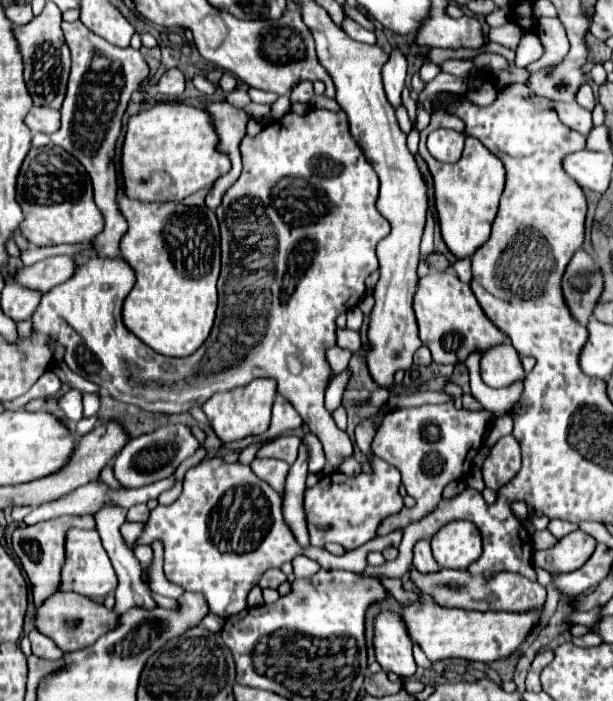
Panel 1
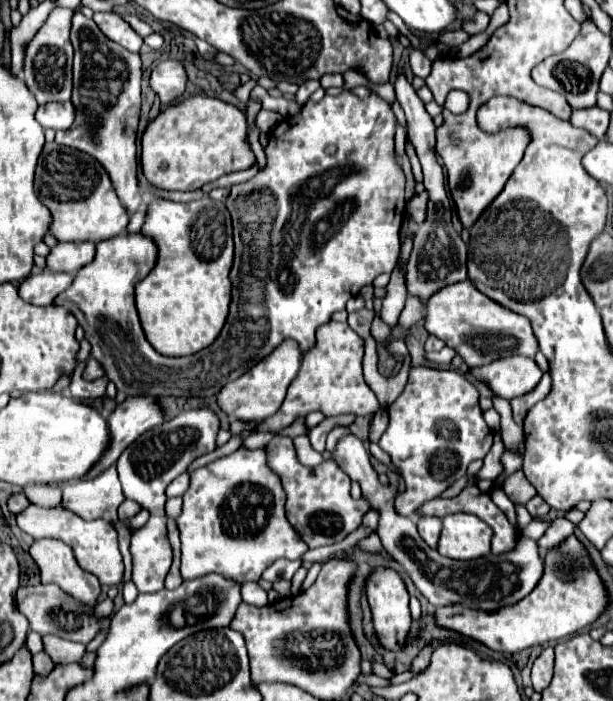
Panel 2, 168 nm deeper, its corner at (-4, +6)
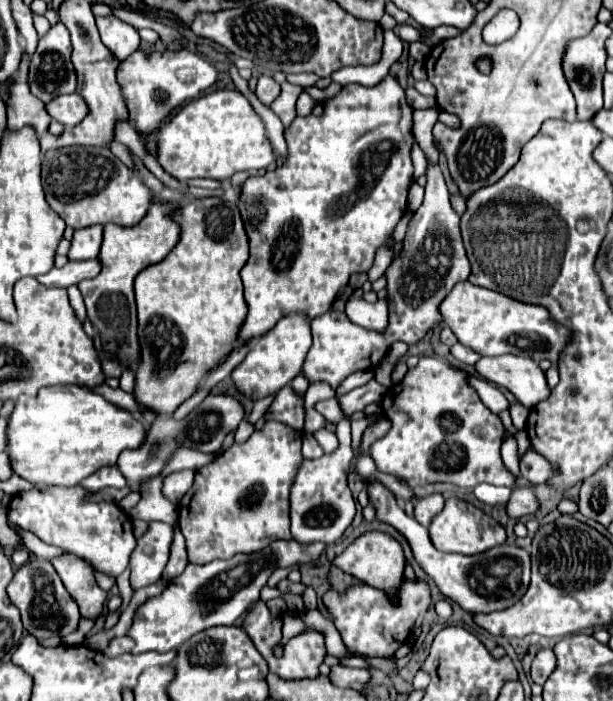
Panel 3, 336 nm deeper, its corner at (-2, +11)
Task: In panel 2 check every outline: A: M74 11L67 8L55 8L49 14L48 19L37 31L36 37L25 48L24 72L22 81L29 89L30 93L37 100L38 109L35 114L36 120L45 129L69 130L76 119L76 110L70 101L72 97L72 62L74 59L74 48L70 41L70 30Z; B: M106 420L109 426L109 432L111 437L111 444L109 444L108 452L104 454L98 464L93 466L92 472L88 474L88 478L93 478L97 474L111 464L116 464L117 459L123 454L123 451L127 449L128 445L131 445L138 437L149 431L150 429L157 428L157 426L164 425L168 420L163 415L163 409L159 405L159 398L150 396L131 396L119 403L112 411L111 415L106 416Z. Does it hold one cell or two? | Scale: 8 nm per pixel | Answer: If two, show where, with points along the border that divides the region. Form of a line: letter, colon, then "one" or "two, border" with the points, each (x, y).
A: two, border (69, 101), (49, 101), (38, 106)
B: one

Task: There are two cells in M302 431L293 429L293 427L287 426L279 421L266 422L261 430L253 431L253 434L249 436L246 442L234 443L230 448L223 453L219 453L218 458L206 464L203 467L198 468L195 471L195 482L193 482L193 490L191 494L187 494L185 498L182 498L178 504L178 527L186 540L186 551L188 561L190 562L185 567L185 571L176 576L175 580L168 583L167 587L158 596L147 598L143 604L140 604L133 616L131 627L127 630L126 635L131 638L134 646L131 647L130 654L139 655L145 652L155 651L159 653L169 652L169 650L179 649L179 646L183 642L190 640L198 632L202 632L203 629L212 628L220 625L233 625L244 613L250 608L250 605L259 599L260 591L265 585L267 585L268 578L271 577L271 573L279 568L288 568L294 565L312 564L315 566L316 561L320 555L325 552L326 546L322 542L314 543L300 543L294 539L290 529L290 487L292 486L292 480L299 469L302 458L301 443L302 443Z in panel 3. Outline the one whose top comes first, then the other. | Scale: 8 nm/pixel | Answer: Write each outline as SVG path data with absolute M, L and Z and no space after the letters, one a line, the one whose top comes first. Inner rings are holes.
M269 421L265 423L261 430L253 431L253 434L249 436L246 442L232 444L228 450L219 453L217 459L195 471L195 482L193 482L191 494L187 494L178 504L178 527L180 527L185 537L188 561L191 564L203 565L216 559L230 560L232 556L260 552L260 550L271 545L275 540L291 541L294 539L290 529L290 487L292 486L292 480L297 473L297 469L299 469L302 458L304 458L301 455L301 439L302 431L295 430L293 427L279 421Z
M275 540L254 554L236 555L230 560L216 559L203 565L187 564L185 571L168 583L161 594L147 598L135 609L131 627L126 633L134 643L130 654L169 652L179 649L183 642L190 640L203 629L235 624L252 603L260 600L260 591L267 585L268 578L275 569L307 563L315 566L320 555L325 552L326 546L322 542Z

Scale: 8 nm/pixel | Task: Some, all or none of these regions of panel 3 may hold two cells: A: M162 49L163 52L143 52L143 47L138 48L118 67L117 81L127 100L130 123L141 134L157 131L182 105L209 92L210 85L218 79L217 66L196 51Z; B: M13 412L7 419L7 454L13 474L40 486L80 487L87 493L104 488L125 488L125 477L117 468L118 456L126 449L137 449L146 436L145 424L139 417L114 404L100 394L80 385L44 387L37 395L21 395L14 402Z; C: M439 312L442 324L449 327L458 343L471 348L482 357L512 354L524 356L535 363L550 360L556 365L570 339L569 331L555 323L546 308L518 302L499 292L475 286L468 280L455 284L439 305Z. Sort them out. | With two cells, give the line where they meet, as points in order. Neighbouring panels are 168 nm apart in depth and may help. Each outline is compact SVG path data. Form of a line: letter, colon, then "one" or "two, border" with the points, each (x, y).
A: one
B: two, border (115, 465), (107, 464), (99, 467), (78, 486)
C: one

